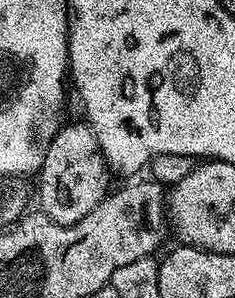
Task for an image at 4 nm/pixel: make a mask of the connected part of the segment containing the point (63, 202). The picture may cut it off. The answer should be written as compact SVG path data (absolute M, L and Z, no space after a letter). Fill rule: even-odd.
M87 123L68 124L57 131L44 149L44 160L40 164L39 211L55 224L77 224L94 206L101 204L109 195L108 176L110 165L105 160L102 150Z

